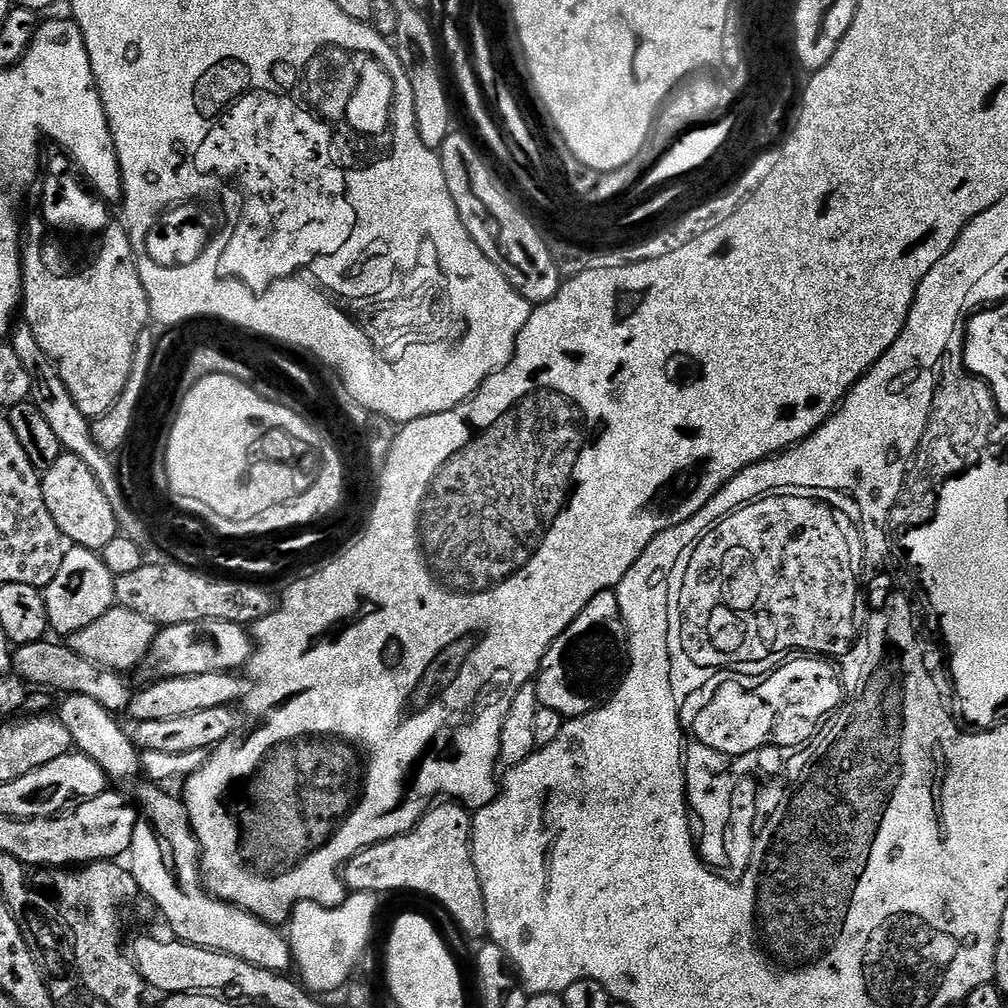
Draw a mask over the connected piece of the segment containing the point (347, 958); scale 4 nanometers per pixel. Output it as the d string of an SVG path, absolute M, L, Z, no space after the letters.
M352 892L332 908L318 902L302 902L292 909L286 925L288 944L292 948L292 963L305 988L316 994L336 992L353 979L356 967L372 940L376 911L380 904L375 892Z

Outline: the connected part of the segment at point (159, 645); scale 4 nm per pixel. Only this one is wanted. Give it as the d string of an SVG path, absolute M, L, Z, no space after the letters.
M203 620L182 626L166 626L157 631L152 649L140 665L138 675L144 682L151 682L165 676L236 672L247 665L253 647L249 629L234 622Z

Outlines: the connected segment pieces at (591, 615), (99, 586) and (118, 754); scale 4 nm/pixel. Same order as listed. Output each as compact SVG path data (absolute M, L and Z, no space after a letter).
M615 591L594 594L594 598L586 602L586 610L582 610L582 614L578 614L578 618L570 622L568 629L554 641L550 650L546 650L542 658L540 671L534 677L540 706L556 710L565 718L585 716L588 712L593 712L595 708L603 708L620 687L629 663L630 637L628 627L622 620L622 610L618 606Z
M69 547L67 554L62 558L62 566L54 582L50 582L43 589L46 598L46 614L48 627L53 633L61 632L64 638L72 633L90 626L90 622L98 622L102 614L110 607L110 596L104 593L104 557L100 552L91 552L88 548Z
M71 694L65 695L61 700L64 701L60 704L58 715L62 726L70 730L75 751L98 762L98 766L102 766L102 770L108 775L109 781L132 780L136 775L141 775L142 756L139 751L136 753L137 741L128 737L127 730L116 721L119 719L113 713L106 710L106 706L94 702L94 698Z

